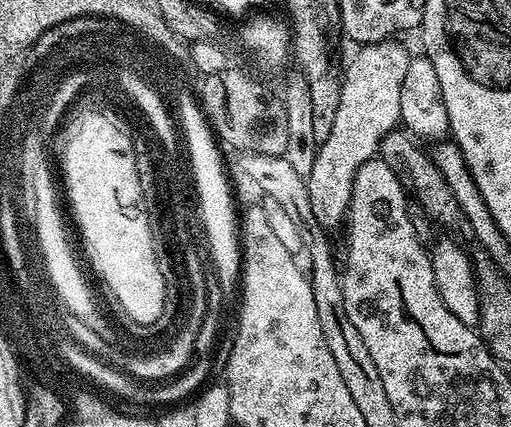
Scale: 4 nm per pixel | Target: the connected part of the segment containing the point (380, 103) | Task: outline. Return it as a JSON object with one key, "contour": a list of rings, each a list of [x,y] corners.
{"contour":[[[400,42],[365,44],[355,49],[352,61],[342,68],[340,101],[330,138],[319,141],[317,156],[307,176],[310,208],[325,230],[332,230],[348,219],[348,207],[354,190],[354,174],[380,151],[382,138],[397,131],[400,124],[402,78],[410,52]]]}

